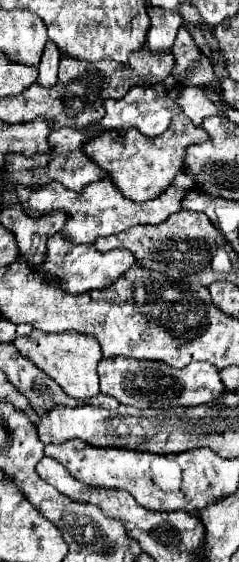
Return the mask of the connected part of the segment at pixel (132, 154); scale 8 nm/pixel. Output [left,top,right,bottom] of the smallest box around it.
[84,114,208,202]

